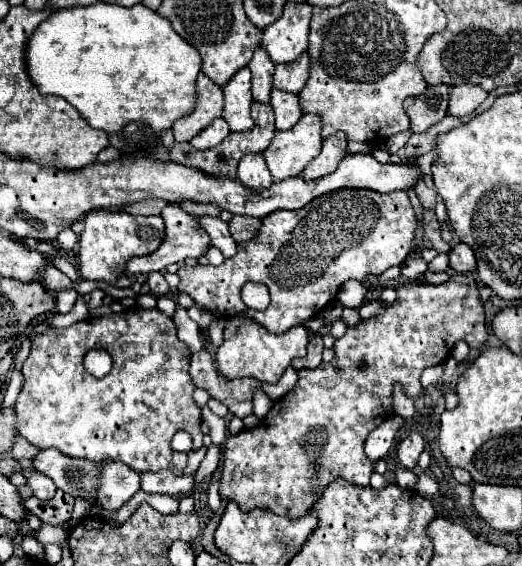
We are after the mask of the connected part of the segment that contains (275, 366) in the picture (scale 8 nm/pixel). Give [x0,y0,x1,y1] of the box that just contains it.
[217,316,309,384]

